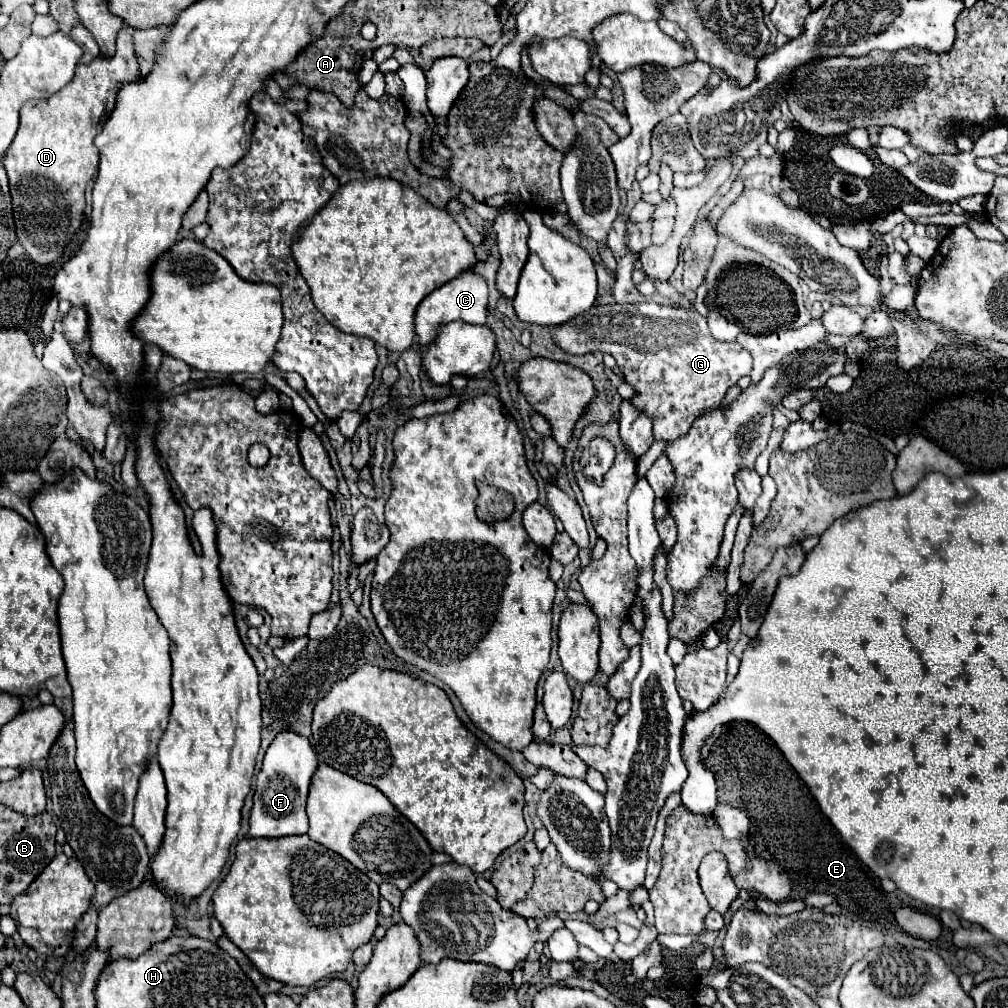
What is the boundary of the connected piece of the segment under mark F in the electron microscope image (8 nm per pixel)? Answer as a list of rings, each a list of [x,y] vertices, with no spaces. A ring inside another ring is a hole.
[[[284,729],[266,749],[262,769],[256,777],[254,805],[250,811],[250,837],[286,837],[308,831],[306,797],[312,777],[318,769],[318,757],[308,737],[300,737],[292,729]]]

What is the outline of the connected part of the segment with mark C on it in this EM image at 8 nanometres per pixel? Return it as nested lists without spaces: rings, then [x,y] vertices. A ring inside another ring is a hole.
[[[466,271],[466,273],[458,275],[456,279],[448,281],[446,285],[438,287],[416,309],[416,315],[414,315],[414,329],[416,329],[414,345],[424,347],[424,345],[436,341],[436,333],[440,331],[440,325],[446,325],[446,323],[452,323],[452,321],[486,325],[486,301],[488,301],[486,281],[480,275],[474,275],[472,271]]]

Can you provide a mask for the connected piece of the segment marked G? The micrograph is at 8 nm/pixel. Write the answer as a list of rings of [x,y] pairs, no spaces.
[[[612,303],[612,305],[594,305],[586,313],[580,313],[572,321],[554,327],[552,337],[556,343],[572,355],[584,355],[590,351],[610,353],[618,367],[622,369],[624,381],[636,389],[636,395],[630,399],[636,409],[652,419],[654,439],[674,441],[688,433],[692,423],[706,411],[718,409],[728,387],[736,385],[742,375],[748,375],[752,369],[752,355],[734,343],[716,341],[706,325],[706,317],[698,311],[682,311],[660,303]]]

